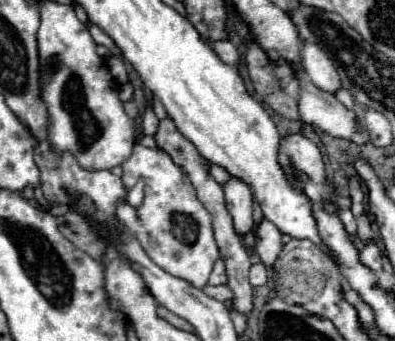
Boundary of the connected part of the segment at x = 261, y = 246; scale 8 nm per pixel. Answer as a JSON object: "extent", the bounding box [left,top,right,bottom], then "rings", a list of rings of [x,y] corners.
{"extent":[255,218,281,266],"rings":[[[267,218],[255,230],[255,248],[265,266],[271,266],[281,252],[281,232]]]}

